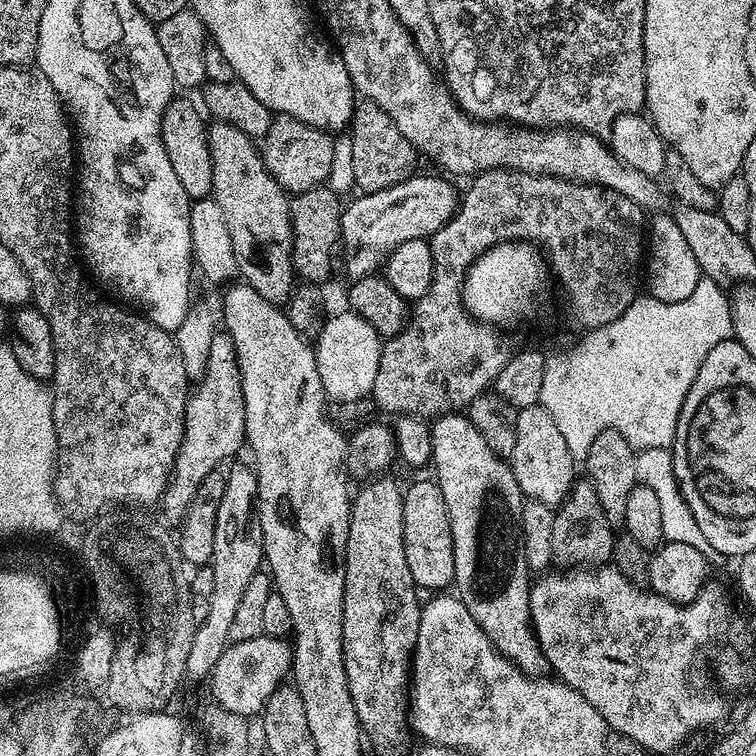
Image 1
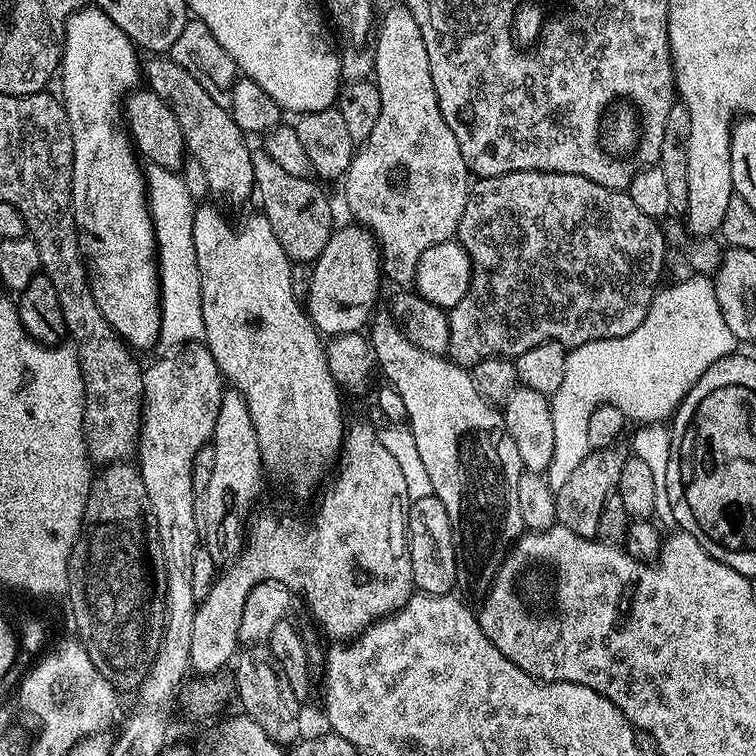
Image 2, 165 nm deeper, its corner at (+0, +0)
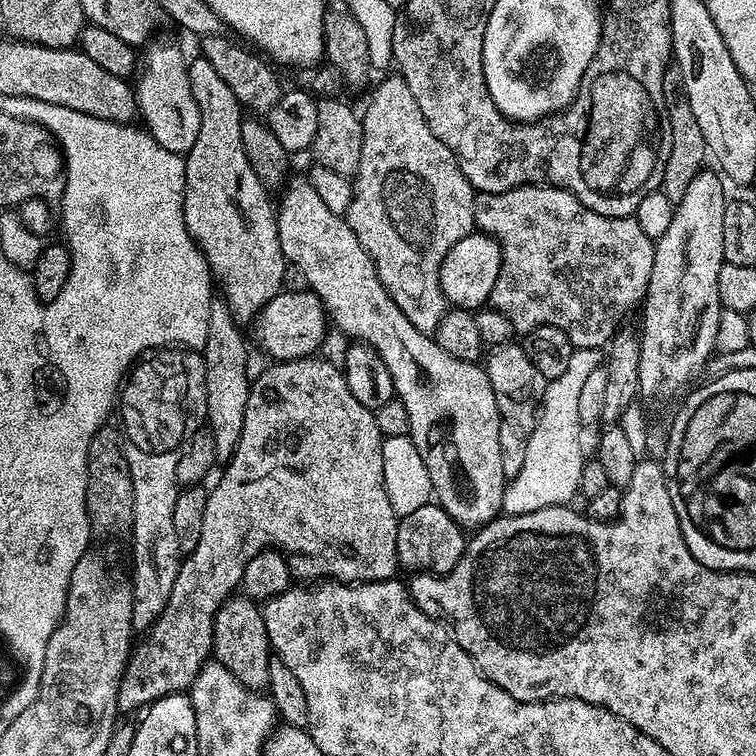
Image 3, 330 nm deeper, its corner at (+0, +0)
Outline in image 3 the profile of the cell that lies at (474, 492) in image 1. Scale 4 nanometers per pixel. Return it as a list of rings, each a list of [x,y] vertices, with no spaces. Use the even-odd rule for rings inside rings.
[[[303,175],[294,176],[283,185],[284,193],[274,212],[277,240],[285,261],[295,269],[305,285],[315,292],[324,305],[327,319],[336,323],[337,330],[345,332],[349,341],[368,344],[376,351],[378,358],[386,362],[395,399],[406,406],[406,414],[410,418],[408,436],[429,471],[435,503],[444,508],[446,514],[450,514],[450,518],[454,518],[461,528],[483,528],[501,515],[506,487],[502,470],[502,442],[500,444],[502,421],[494,402],[494,390],[490,390],[487,371],[479,363],[471,364],[462,362],[462,358],[450,358],[450,354],[446,354],[446,350],[442,350],[442,346],[438,346],[431,335],[419,332],[408,321],[408,316],[393,302],[376,277],[374,262],[370,254],[366,254],[362,242],[358,242],[347,219],[334,215],[322,203],[322,198],[318,198],[308,179]]]

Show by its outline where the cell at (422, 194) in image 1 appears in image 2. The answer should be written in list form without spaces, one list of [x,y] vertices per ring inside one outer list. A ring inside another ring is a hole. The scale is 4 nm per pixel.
[[[348,222],[345,228],[337,227],[311,270],[306,311],[313,327],[328,338],[359,333],[373,315],[372,303],[382,281],[380,250],[371,232],[355,222]]]

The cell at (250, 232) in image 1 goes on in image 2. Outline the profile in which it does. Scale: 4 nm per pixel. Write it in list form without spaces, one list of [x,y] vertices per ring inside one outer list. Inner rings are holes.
[[[152,54],[147,59],[142,64],[147,91],[158,94],[158,98],[162,98],[162,102],[174,110],[174,118],[178,118],[178,126],[182,126],[185,149],[206,173],[209,193],[213,197],[216,195],[217,201],[225,200],[228,204],[240,204],[243,200],[253,199],[256,186],[253,149],[244,145],[246,133],[234,122],[231,111],[218,106],[218,102],[214,102],[214,98],[210,98],[210,94],[206,94],[206,90],[202,90],[202,86],[194,82],[194,77],[182,70],[182,66],[178,66],[171,55]]]

